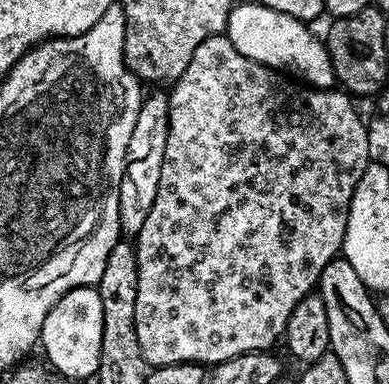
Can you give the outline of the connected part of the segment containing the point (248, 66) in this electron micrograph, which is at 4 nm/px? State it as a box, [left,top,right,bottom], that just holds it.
[136,33,370,367]

